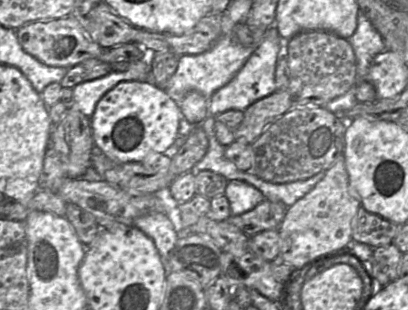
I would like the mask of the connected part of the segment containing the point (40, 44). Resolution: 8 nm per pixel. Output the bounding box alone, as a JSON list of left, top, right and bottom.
[16,16,105,68]

